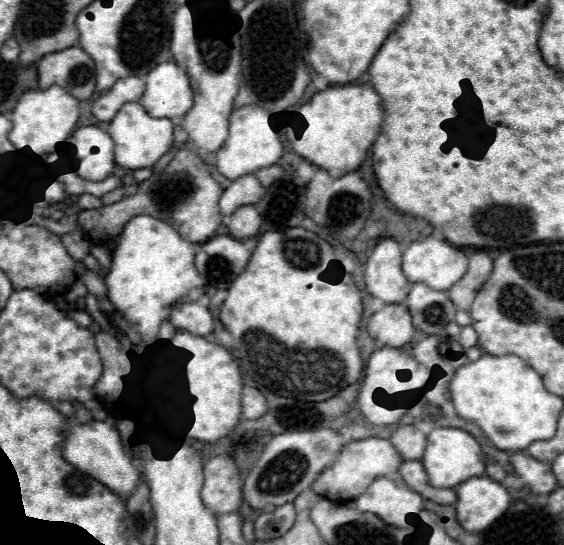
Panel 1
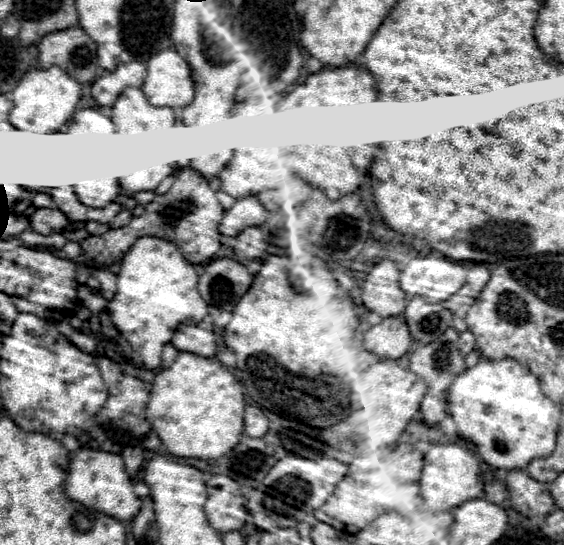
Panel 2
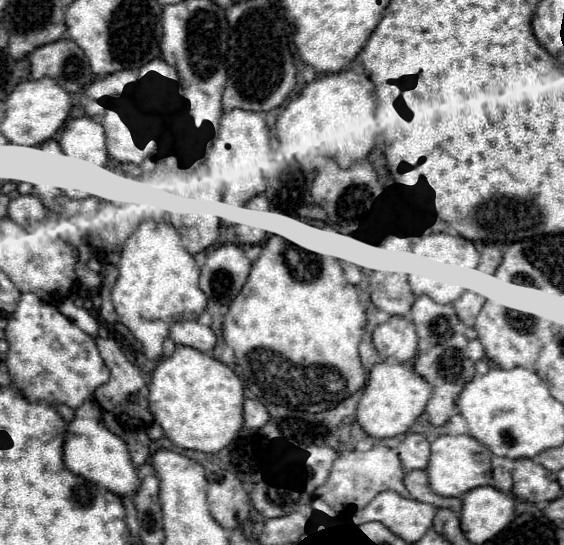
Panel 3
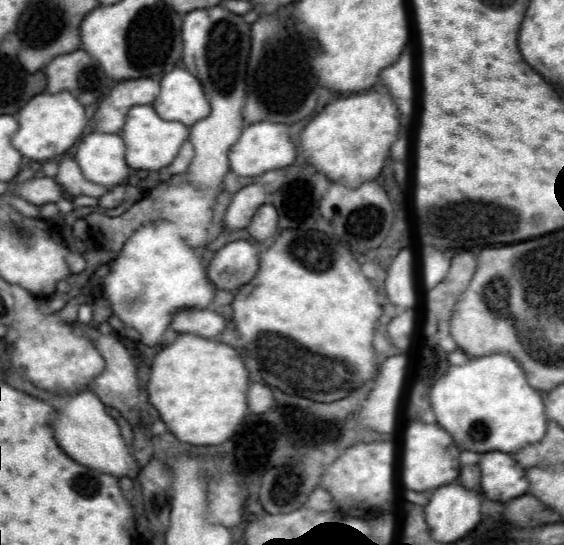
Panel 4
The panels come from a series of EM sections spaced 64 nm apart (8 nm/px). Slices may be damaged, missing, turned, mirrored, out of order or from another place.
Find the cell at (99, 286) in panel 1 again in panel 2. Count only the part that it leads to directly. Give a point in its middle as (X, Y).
(94, 302)

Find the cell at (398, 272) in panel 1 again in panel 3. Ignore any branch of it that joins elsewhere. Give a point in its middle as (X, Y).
(390, 291)

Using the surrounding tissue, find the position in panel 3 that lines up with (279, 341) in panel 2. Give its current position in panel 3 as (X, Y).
(280, 332)

